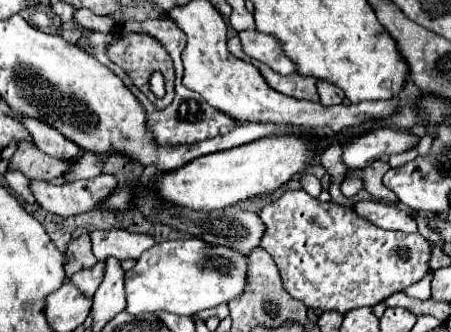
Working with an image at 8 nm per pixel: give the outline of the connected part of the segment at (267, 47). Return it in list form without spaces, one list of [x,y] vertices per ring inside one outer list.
[[[243,30],[243,32],[239,32],[239,38],[243,44],[243,52],[249,58],[267,64],[271,70],[275,70],[283,76],[295,72],[293,62],[285,56],[285,52],[281,50],[279,42],[273,36],[261,34],[257,30]]]

